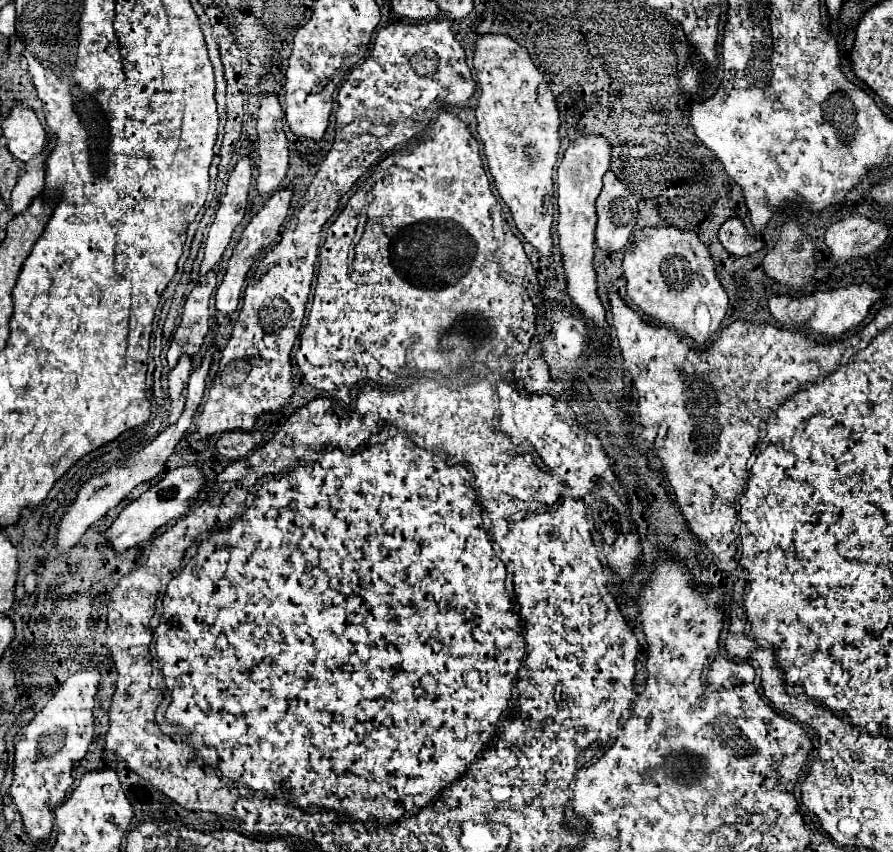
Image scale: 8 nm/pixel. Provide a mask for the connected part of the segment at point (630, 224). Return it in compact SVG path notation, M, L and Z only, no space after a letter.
M612 171L604 177L604 187L596 201L596 213L596 247L602 251L624 249L636 229L638 203Z

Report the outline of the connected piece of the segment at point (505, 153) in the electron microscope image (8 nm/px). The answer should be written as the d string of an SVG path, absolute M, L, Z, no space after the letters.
M482 35L476 41L474 53L474 67L476 79L480 85L480 97L476 107L476 121L478 121L478 135L484 143L484 155L488 159L490 173L498 187L500 197L510 207L514 223L518 231L530 241L542 255L550 255L552 251L552 213L554 207L550 203L552 197L552 171L560 149L558 139L558 107L554 103L554 95L544 79L544 75L534 67L528 51L518 45L514 39L506 35Z

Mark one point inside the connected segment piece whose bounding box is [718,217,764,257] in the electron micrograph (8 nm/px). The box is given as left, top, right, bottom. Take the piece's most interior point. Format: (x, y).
(733, 235)

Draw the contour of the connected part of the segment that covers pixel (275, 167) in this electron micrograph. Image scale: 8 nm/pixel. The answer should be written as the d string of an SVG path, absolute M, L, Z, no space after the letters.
M264 95L258 111L258 179L260 195L280 189L288 169L288 139L282 131L282 109L274 95Z

